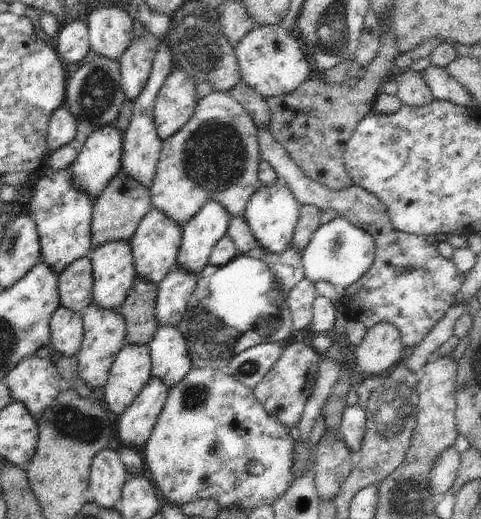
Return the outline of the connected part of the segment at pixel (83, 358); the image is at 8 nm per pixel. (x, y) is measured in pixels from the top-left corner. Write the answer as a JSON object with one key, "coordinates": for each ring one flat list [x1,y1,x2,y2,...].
{"coordinates":[[90,305,88,313,83,315,83,330,81,346,75,355,78,360,78,373,80,379,92,391,99,394,116,356,126,345,126,322,118,310,108,311,108,309,100,309,98,305]]}

